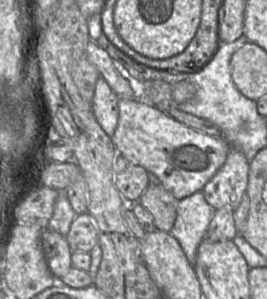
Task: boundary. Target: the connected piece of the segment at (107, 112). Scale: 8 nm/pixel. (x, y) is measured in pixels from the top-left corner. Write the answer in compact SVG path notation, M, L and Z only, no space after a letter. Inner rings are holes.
M100 76L96 81L92 111L98 124L110 137L113 136L119 120L118 101L119 97Z

